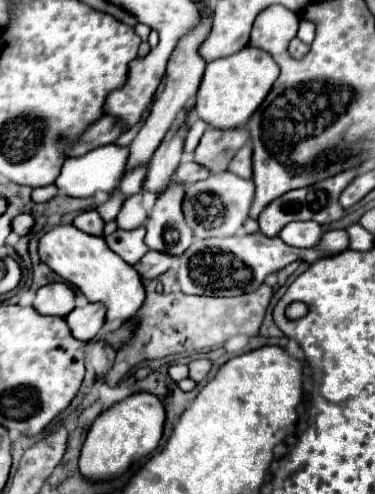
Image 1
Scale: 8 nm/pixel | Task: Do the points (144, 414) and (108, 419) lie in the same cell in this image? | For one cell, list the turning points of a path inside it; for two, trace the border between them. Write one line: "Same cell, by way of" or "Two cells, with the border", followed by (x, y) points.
Same cell, by way of (130, 433)

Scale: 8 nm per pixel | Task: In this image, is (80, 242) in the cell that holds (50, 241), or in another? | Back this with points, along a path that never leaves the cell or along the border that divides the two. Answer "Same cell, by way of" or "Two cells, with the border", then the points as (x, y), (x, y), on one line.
Same cell, by way of (65, 249)

